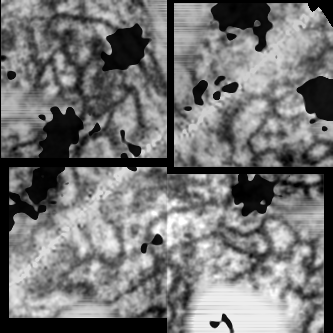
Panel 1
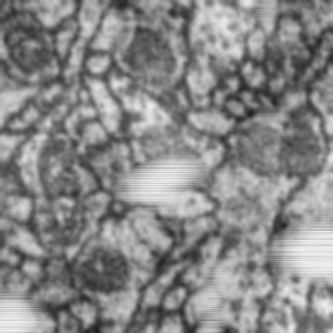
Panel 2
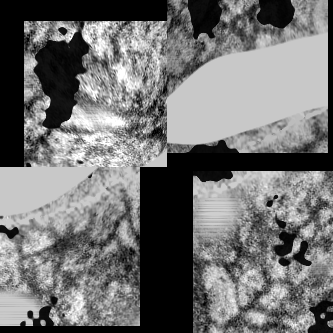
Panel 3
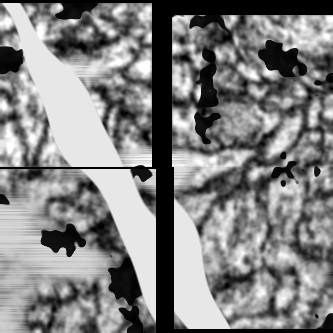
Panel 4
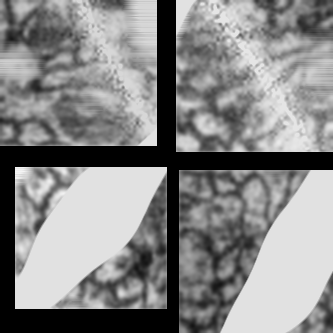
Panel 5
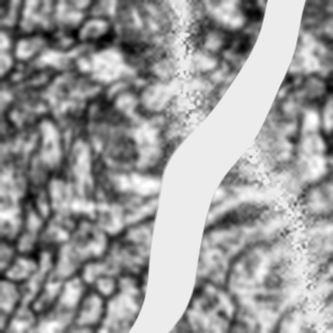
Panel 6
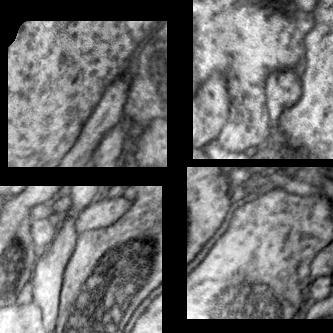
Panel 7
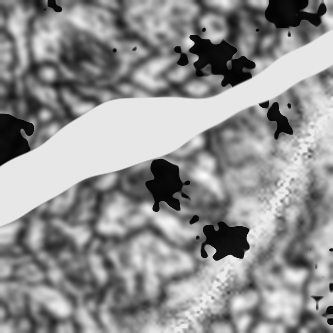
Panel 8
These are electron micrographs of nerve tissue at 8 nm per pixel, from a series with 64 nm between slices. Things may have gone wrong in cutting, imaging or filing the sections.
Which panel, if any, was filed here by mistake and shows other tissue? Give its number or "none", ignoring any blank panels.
7

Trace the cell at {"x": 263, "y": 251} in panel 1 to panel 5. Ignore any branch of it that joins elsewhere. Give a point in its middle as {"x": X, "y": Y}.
{"x": 227, "y": 266}

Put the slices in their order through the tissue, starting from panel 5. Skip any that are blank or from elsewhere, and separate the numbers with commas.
5, 1, 4, 6, 3, 8, 2

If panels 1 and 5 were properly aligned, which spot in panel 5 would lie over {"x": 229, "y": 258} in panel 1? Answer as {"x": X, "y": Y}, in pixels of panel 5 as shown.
{"x": 218, "y": 240}

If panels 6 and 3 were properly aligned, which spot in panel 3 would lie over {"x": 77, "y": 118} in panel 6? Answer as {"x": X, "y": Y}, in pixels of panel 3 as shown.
{"x": 245, "y": 250}

